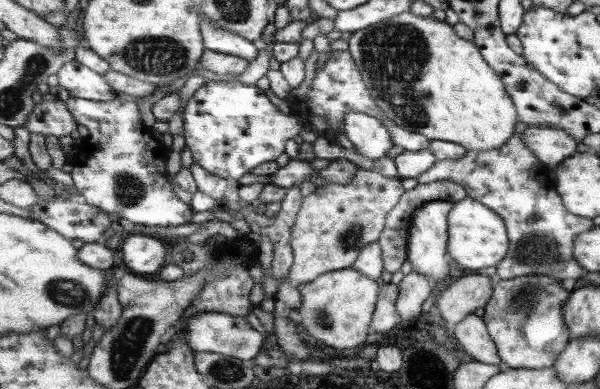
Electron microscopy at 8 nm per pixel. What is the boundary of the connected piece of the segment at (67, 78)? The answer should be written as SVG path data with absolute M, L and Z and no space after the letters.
M72 60L57 74L58 84L64 96L94 101L110 101L119 92L105 81L105 76L83 66L79 60Z

